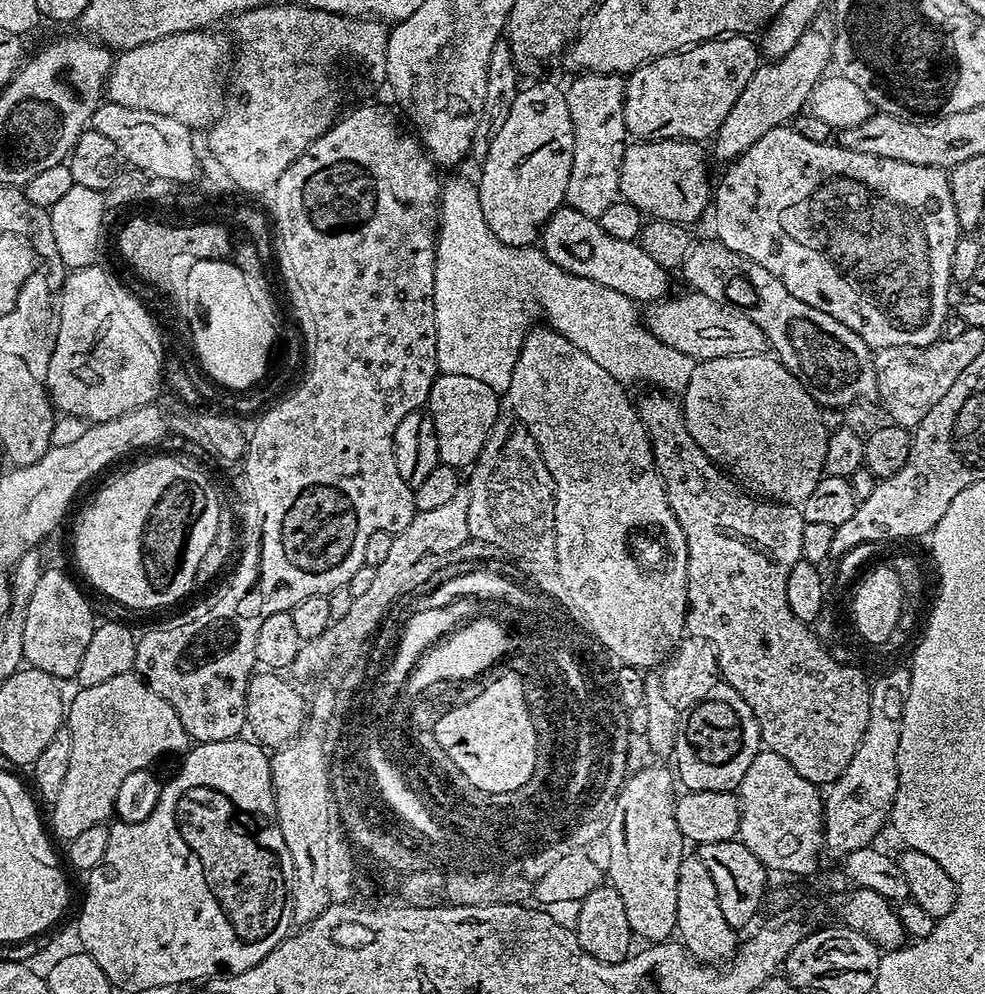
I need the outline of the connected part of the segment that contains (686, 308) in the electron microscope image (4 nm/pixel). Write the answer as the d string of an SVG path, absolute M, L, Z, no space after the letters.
M684 290L681 296L672 294L647 305L646 323L654 338L666 342L666 346L674 346L674 350L682 350L682 354L698 362L714 358L758 356L768 348L766 334L745 309L714 302L714 298L706 298L706 294L701 292Z

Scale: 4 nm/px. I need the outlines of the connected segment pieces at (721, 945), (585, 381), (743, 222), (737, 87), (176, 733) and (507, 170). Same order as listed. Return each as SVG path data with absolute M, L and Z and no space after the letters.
M696 854L685 855L684 861L678 866L676 932L690 955L702 964L720 966L735 957L738 947L737 929L732 928L730 922L726 922L726 914L720 904L718 890L714 886L714 878L710 870L706 870L706 862L702 862Z
M538 324L530 328L523 340L522 350L518 362L514 362L514 378L510 378L510 386L506 393L506 404L510 407L511 415L515 416L530 430L534 442L538 442L542 458L546 462L546 470L550 470L552 481L556 487L556 501L554 502L554 530L559 537L560 565L564 572L564 584L567 584L568 592L572 600L579 608L588 612L588 620L608 647L619 652L625 659L625 664L631 668L652 670L663 665L666 657L680 643L686 632L686 615L688 613L688 547L686 536L682 534L682 526L678 518L674 518L674 510L666 498L666 490L662 478L656 469L652 443L648 437L648 431L644 429L644 423L640 420L640 413L634 400L627 396L625 385L616 380L594 358L582 354L578 346L574 346L569 339L563 338L552 328L544 324Z
M781 126L781 127L778 127L778 128L775 128L775 129L774 129L774 130L769 130L769 131L767 131L767 133L766 133L766 134L762 134L762 138L758 138L758 140L757 140L757 141L756 141L756 142L754 142L754 144L753 144L753 145L752 145L752 146L750 146L750 150L746 150L746 151L745 151L745 152L743 152L743 154L742 154L742 155L740 155L740 156L738 156L738 157L736 157L736 159L735 159L735 160L733 160L733 161L731 161L731 163L729 163L729 164L728 164L728 165L727 165L727 167L725 167L725 168L728 168L728 169L726 169L726 170L725 170L725 172L724 172L724 177L722 177L722 178L721 178L721 180L720 180L720 184L719 184L719 180L718 180L718 187L717 187L717 188L716 188L716 189L715 189L715 192L714 192L714 212L715 212L715 208L716 208L716 232L714 232L714 236L715 236L715 239L718 239L718 240L720 240L720 241L721 241L721 242L722 242L722 246L726 246L726 247L728 247L728 249L729 249L729 250L734 250L734 254L742 254L742 258L750 258L750 262L758 262L758 266L763 266L763 267L764 267L764 269L765 269L765 270L770 270L770 274L774 274L774 278L778 278L778 282L782 282L782 286L786 286L786 290L790 290L790 294L794 294L794 298L802 298L802 302L806 302L806 306L814 306L814 310L822 310L822 314L830 314L830 318L838 318L838 322L842 322L842 326L850 326L850 330L854 330L854 334L858 334L858 338L862 338L862 342L866 342L866 343L867 343L867 344L868 344L868 347L869 347L869 348L871 348L871 349L873 349L873 350L877 350L877 349L882 349L882 348L886 348L886 347L892 347L892 346L914 346L914 347L930 347L930 346L932 346L932 344L933 344L933 343L935 343L935 342L936 342L936 341L938 341L938 340L940 340L940 339L941 339L941 337L943 337L943 336L944 336L944 335L945 335L945 332L946 332L946 331L944 331L944 323L946 323L946 322L947 322L947 320L948 320L948 312L949 312L949 316L950 316L950 304L949 304L949 308L948 308L948 287L950 287L950 286L951 286L951 287L953 287L953 284L954 284L954 281L953 281L953 278L952 278L952 259L953 259L953 258L954 258L954 246L958 246L958 242L959 242L959 241L960 241L960 240L961 240L961 238L962 238L962 229L961 229L961 226L960 226L960 223L959 223L959 222L958 222L958 214L954 214L954 198L953 198L953 197L952 197L952 195L951 195L951 194L950 194L950 182L949 182L949 181L948 181L948 172L947 172L947 171L945 171L945 169L942 169L942 168L935 168L935 167L934 167L934 166L918 166L918 165L917 165L917 164L915 164L915 163L914 163L914 162L898 162L898 161L897 161L897 160L895 160L895 159L894 159L894 158L878 158L878 157L877 157L877 156L875 156L875 155L874 155L874 154L858 154L858 153L857 153L857 152L855 152L855 151L854 151L854 150L846 150L846 149L845 149L845 148L842 148L842 147L840 147L840 145L839 145L839 143L836 143L836 142L827 142L827 143L822 143L822 142L812 142L812 141L811 141L811 140L809 140L809 139L807 139L807 138L804 138L804 137L803 137L803 136L801 136L801 134L798 134L798 133L796 133L796 132L795 132L795 130L793 130L793 129L792 129L792 128L791 128L791 127L790 127L790 126Z
M748 34L725 36L719 40L707 40L693 44L682 52L672 52L669 56L660 56L657 60L642 65L627 77L624 86L624 121L628 127L629 137L637 141L646 140L694 140L715 137L722 126L730 106L738 102L738 94L746 90L746 82L758 66L758 48L753 37Z
M135 674L110 678L98 686L80 688L77 693L66 708L66 729L72 739L69 770L58 800L50 805L50 832L60 842L78 838L78 834L90 830L90 826L104 824L107 816L115 813L115 798L128 774L147 769L167 752L183 753L190 744L187 730L182 722L178 722L178 714L174 714L174 706L170 706L166 698L154 694L154 690L150 690L150 686Z
M532 84L529 88L528 85L521 87L514 98L514 106L510 106L510 114L502 125L502 131L494 137L494 142L490 142L490 150L479 165L480 205L482 206L482 214L486 217L486 226L490 226L490 230L494 230L494 234L503 244L508 244L512 248L526 248L535 245L541 239L544 224L565 203L566 182L570 182L570 166L574 162L574 126L570 118L570 106L566 106L564 93L565 89L559 88L556 84Z

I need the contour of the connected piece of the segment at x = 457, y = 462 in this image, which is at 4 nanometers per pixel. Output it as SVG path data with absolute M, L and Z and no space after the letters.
M440 372L434 383L432 383L432 389L428 395L428 403L426 405L426 411L434 422L434 434L438 438L440 463L448 464L457 470L471 469L472 465L476 463L478 454L482 450L482 446L486 442L494 422L500 419L502 415L500 404L502 408L501 397L494 390L490 390L490 386L477 382L474 378L466 378L466 374Z

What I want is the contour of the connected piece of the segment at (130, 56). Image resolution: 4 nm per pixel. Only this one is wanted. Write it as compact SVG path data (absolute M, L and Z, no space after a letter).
M220 30L170 34L142 46L123 49L112 61L112 70L108 74L106 85L107 99L130 110L150 110L154 114L166 114L166 118L175 118L182 122L182 126L193 130L207 129L221 115L220 94L224 86L224 75L227 72L229 75L230 61L234 56L233 41L227 35L224 37L216 31Z

